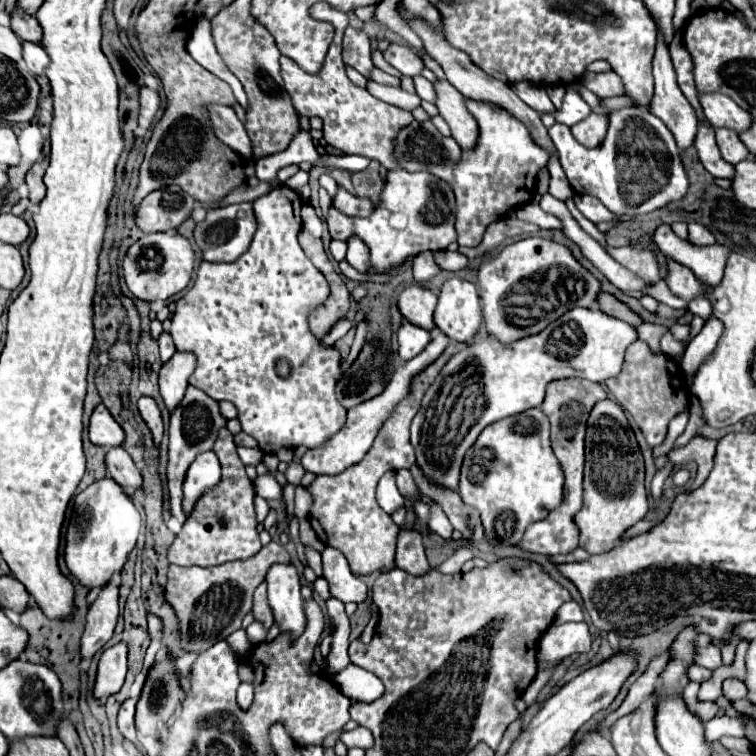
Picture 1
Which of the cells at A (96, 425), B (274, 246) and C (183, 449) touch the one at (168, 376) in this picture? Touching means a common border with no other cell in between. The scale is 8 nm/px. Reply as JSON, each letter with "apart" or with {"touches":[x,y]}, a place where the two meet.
{"A":"apart","B":{"touches":[195,362]},"C":{"touches":[181,400]}}

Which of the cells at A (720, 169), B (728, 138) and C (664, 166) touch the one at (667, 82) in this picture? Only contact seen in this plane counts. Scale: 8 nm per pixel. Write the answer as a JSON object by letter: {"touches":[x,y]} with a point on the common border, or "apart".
{"A":{"touches":[695,134]},"B":"apart","C":{"touches":[667,127]}}

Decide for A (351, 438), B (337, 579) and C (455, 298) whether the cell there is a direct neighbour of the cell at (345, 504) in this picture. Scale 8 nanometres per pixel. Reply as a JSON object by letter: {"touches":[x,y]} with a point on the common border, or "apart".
{"A":{"touches":[388,417]},"B":{"touches":[345,558]},"C":{"touches":[458,341]}}

